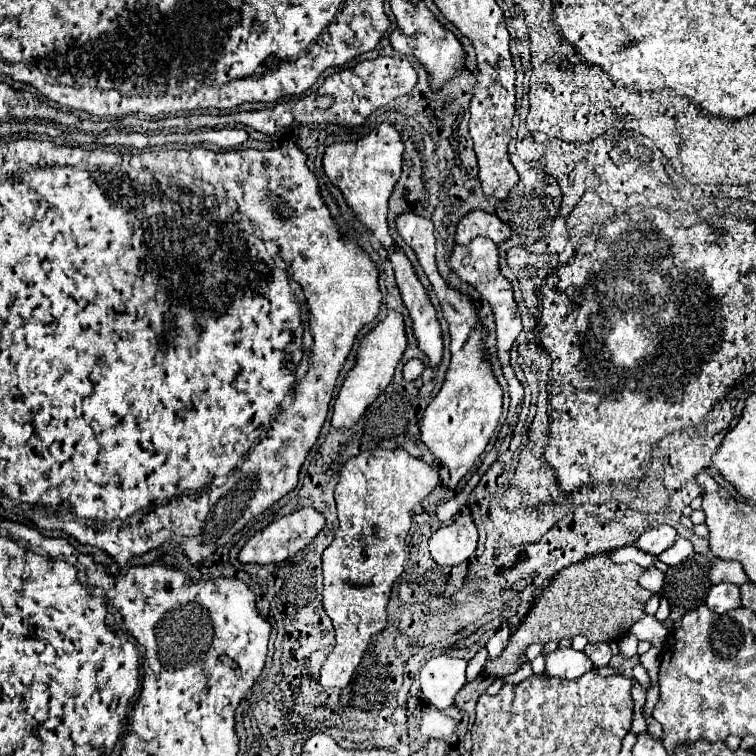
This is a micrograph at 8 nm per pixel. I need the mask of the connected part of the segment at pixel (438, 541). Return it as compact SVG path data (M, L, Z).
M459 516L453 524L439 528L429 538L431 558L439 566L457 566L473 558L477 548L477 528L471 516Z

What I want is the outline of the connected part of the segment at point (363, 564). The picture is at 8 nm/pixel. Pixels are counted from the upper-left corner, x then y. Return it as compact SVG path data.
M371 450L361 452L359 456L349 458L341 468L341 478L335 488L339 530L335 532L333 542L323 552L323 608L335 628L335 648L327 656L319 684L323 688L345 688L351 682L355 664L361 662L363 650L369 646L371 636L381 630L381 624L387 620L387 602L391 586L397 576L403 572L405 562L405 536L411 526L411 510L431 490L439 484L439 470L425 464L419 458L409 456L405 450Z

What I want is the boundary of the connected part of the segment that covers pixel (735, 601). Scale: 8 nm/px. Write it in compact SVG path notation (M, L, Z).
M715 584L715 586L711 586L705 602L717 614L725 614L733 608L739 608L741 606L739 586L735 586L735 584Z

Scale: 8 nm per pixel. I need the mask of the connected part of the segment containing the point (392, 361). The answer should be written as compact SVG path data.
M389 312L385 320L377 322L375 328L363 336L361 344L359 344L359 352L355 356L355 364L349 370L339 396L335 400L333 406L333 418L331 424L335 428L349 428L353 426L361 414L365 412L365 408L387 388L387 384L393 378L393 372L399 364L399 360L403 358L403 352L407 350L407 338L405 338L405 330L403 330L403 316L399 312Z

